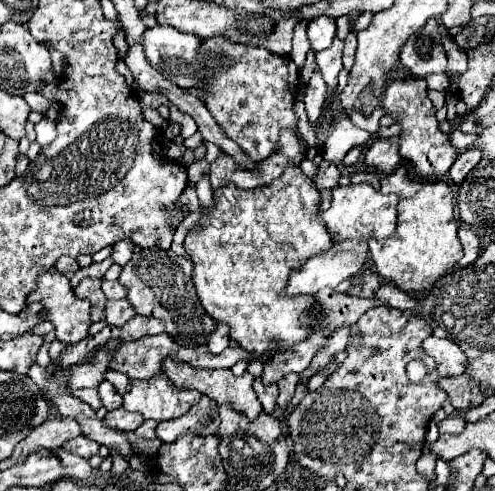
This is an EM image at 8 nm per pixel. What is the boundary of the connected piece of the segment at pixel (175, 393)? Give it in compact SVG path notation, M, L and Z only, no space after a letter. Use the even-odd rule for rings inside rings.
M155 374L149 380L131 380L131 392L123 398L125 410L139 412L145 420L163 422L183 416L199 402L201 394L195 390L179 390L165 374Z

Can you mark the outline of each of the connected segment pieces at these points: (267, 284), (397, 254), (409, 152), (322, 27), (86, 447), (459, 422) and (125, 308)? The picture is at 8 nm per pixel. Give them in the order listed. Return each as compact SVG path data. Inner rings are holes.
M287 166L277 180L263 188L239 190L233 184L221 186L215 192L215 206L203 210L201 226L203 230L191 232L183 246L195 264L193 284L197 296L215 322L229 324L229 338L259 358L271 358L273 354L285 352L297 342L307 340L313 330L311 326L301 324L301 316L321 316L321 312L313 310L317 308L317 300L311 294L289 298L285 286L293 268L299 268L303 260L329 250L333 238L319 218L319 192L299 166Z
M399 166L395 172L381 178L381 190L399 196L397 230L387 242L369 238L368 246L379 276L387 276L387 280L393 280L411 296L425 296L441 276L455 270L463 256L463 248L457 238L459 224L453 216L451 188L441 180L415 180L407 174L409 170Z
M403 78L403 80L391 80L387 90L385 90L385 100L383 108L387 114L395 114L397 122L401 124L401 158L409 160L413 166L413 172L417 176L443 176L449 172L451 164L457 158L457 150L451 146L449 136L439 130L439 122L435 118L435 108L431 100L427 98L427 84L425 80L415 80L415 78Z
M319 16L319 18L313 18L309 24L307 24L307 36L309 36L309 44L315 52L319 50L325 50L331 46L333 42L333 36L335 36L335 20L329 18L329 16Z
M77 436L77 438L73 438L71 442L67 442L67 444L63 446L63 450L65 450L65 452L71 452L71 454L77 454L77 456L83 456L83 458L91 458L93 454L99 452L99 444L87 440L85 436Z
M447 416L445 420L441 420L441 422L437 424L437 428L439 428L441 434L443 434L443 432L462 432L465 425L466 421L464 418L460 416Z
M107 300L105 306L105 316L107 316L107 324L113 326L121 326L127 320L131 320L137 312L131 308L129 300Z

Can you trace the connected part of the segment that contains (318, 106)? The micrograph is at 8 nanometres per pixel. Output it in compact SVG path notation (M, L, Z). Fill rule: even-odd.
M315 72L307 84L307 94L305 94L305 110L307 110L311 126L317 126L319 116L323 116L325 98L327 98L327 84L321 78L321 74Z

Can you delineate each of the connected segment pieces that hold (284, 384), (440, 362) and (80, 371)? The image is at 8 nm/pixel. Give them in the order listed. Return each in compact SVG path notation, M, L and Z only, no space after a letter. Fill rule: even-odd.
M287 374L287 376L283 376L283 380L277 382L277 386L279 386L279 398L277 398L277 404L279 404L279 406L285 406L285 404L293 398L297 380L299 380L297 374Z
M429 336L427 340L423 340L423 350L431 358L435 358L439 376L459 376L465 372L467 358L465 358L465 352L455 342L447 338Z
M99 350L93 362L81 362L71 368L69 384L73 388L97 388L107 370L107 362L109 362L109 354Z

